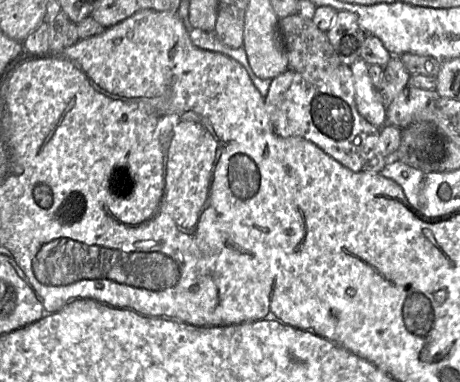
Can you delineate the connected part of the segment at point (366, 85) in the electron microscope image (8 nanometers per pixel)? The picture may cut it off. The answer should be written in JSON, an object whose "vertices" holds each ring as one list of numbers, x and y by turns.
{"vertices":[[360,58,349,67,353,73,358,113,373,126,382,128,387,123,387,108,372,84,368,73,369,65]]}

